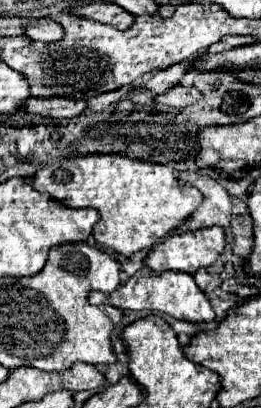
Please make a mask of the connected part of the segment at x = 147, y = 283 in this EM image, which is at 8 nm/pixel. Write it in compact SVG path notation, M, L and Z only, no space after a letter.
M142 269L134 273L126 283L122 283L114 293L102 293L92 291L88 293L92 305L112 305L116 309L148 309L148 311L160 311L166 315L172 315L176 319L184 319L190 323L204 323L214 321L214 311L206 299L206 295L200 291L200 287L194 283L194 277L190 273L180 271L162 271L154 273L150 269Z

